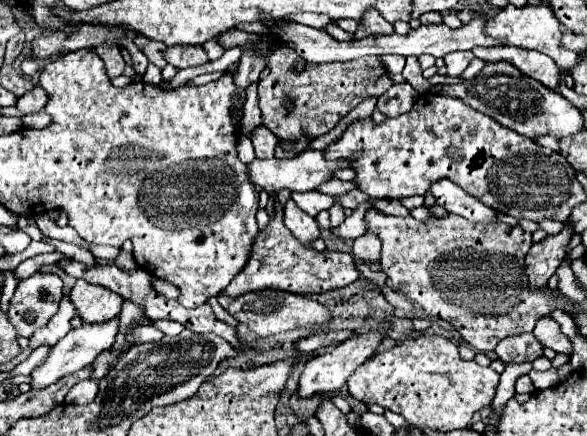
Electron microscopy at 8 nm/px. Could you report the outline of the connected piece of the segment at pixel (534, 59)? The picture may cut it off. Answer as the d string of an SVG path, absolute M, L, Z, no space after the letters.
M474 47L472 53L488 63L498 63L498 61L506 61L512 63L514 67L518 67L524 75L540 81L542 85L550 87L556 91L558 85L558 65L548 57L542 55L538 51L526 51L520 47Z

